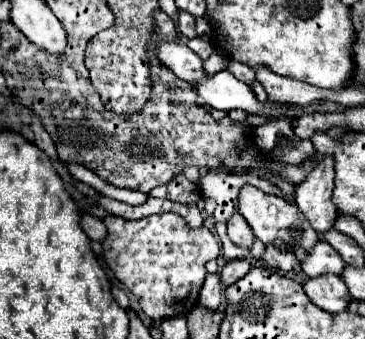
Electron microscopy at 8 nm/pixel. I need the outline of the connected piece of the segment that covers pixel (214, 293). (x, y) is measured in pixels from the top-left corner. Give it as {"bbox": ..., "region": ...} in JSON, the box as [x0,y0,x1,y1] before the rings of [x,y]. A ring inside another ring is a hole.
{"bbox":[197,275,221,311],"region":[[[207,275],[197,303],[201,307],[209,307],[211,311],[215,311],[219,307],[219,303],[221,303],[221,281],[217,275]]]}

